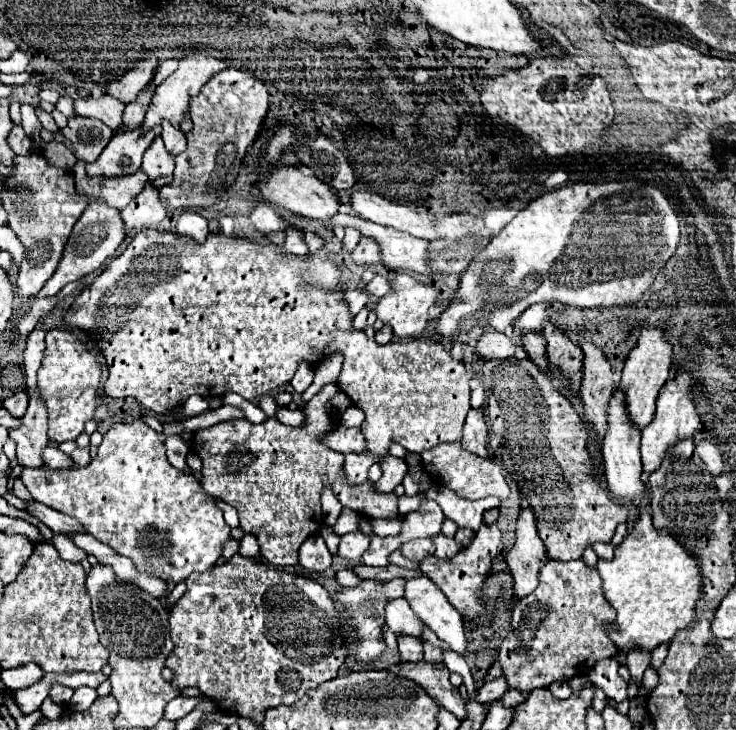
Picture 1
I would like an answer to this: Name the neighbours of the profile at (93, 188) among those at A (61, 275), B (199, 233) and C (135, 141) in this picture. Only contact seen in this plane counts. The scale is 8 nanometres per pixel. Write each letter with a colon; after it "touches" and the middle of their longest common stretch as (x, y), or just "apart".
A: touches (105, 204)
B: apart
C: touches (108, 177)

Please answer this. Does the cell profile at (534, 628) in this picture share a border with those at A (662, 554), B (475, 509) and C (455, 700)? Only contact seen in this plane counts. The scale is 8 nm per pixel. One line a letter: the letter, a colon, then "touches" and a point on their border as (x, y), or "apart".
A: touches (610, 607)
B: apart
C: apart

